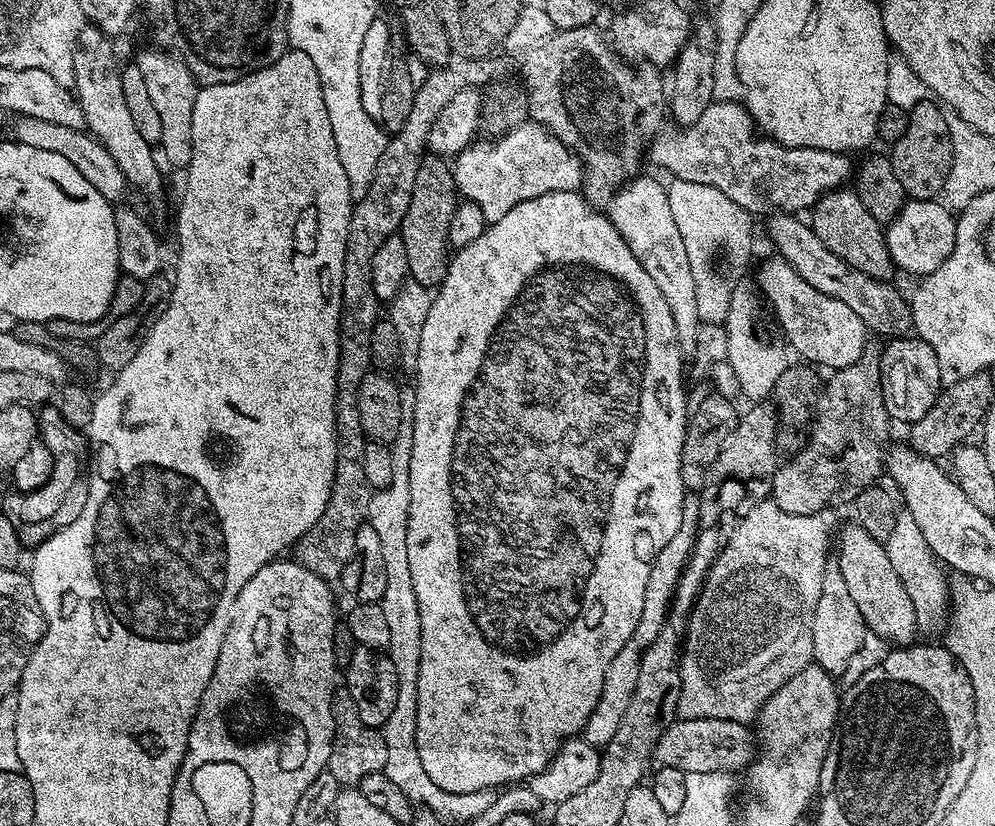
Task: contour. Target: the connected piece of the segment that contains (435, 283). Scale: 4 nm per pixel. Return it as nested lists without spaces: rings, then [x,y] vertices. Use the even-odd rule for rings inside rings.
[[[424,155],[422,166],[418,166],[418,178],[414,178],[410,210],[406,210],[406,218],[402,218],[402,226],[398,233],[406,246],[406,258],[410,265],[409,277],[431,290],[440,287],[446,278],[450,263],[448,235],[454,210],[458,207],[458,193],[452,170],[453,165],[445,157]]]

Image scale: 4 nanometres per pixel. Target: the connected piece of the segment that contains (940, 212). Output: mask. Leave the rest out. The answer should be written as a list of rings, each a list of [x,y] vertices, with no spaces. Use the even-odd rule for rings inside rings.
[[[914,200],[905,201],[903,209],[885,227],[887,250],[893,265],[923,278],[942,266],[954,248],[956,237],[956,216],[941,201]]]

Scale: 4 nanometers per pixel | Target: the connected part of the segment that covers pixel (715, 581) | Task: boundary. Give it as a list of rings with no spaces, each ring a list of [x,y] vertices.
[[[769,498],[753,503],[747,509],[743,519],[733,528],[732,537],[729,538],[728,545],[725,546],[723,554],[714,562],[714,566],[708,575],[708,581],[704,583],[704,589],[700,591],[699,596],[696,598],[696,606],[692,609],[692,619],[688,622],[688,631],[682,645],[682,655],[680,657],[679,719],[722,718],[723,720],[733,720],[739,724],[748,724],[759,717],[760,708],[783,684],[790,682],[790,678],[794,678],[794,674],[798,674],[803,668],[807,668],[809,664],[813,663],[812,631],[814,630],[814,606],[818,606],[818,594],[822,594],[824,568],[830,563],[828,524],[824,521],[824,518],[826,518],[824,512],[816,512],[813,516],[786,514],[786,510],[779,508]]]

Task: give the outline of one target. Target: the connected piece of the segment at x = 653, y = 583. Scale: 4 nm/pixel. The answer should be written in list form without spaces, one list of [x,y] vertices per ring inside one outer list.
[[[688,494],[684,497],[682,506],[682,526],[678,526],[678,534],[670,538],[670,542],[658,555],[651,561],[650,582],[646,582],[646,602],[642,602],[642,618],[639,619],[638,626],[635,627],[634,634],[614,654],[614,662],[622,664],[622,670],[630,674],[630,686],[635,686],[637,682],[637,672],[640,669],[640,659],[644,649],[648,647],[654,638],[658,638],[658,630],[662,630],[664,617],[668,614],[668,606],[672,602],[672,595],[676,589],[678,578],[684,569],[684,563],[688,561],[688,556],[692,552],[692,547],[696,541],[696,529],[698,527],[698,500],[695,495]]]

